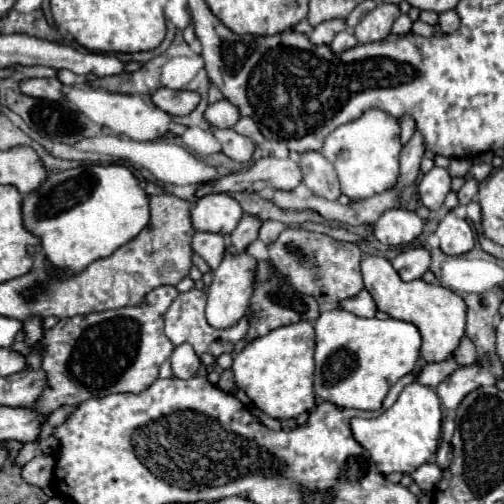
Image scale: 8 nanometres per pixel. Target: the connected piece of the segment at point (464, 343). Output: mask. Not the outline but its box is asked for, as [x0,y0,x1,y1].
[455,336,477,364]

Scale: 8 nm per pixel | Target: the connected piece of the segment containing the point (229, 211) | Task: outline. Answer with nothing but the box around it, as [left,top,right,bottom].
[191,194,243,234]

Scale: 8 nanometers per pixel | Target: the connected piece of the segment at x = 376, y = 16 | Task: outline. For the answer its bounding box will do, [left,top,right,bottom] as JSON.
[353,4,401,44]

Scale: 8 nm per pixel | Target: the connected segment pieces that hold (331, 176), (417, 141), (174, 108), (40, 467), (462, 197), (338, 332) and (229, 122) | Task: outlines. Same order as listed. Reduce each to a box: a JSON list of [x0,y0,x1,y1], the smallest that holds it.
[[301,152,339,200],[395,130,425,188],[151,88,199,116],[23,454,55,488],[459,176,479,204],[315,308,421,410],[205,98,241,128]]

